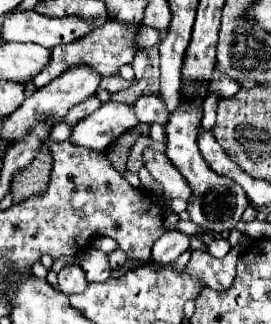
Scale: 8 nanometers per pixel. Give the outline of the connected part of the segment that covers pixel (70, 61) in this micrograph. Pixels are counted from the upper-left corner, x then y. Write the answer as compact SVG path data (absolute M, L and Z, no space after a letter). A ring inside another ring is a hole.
M107 21L103 27L91 31L83 39L77 39L73 43L65 43L65 45L53 47L49 63L45 65L45 69L41 73L37 73L33 77L33 83L39 89L45 83L49 83L49 79L55 79L57 75L61 75L61 71L67 71L69 67L73 67L77 63L91 63L93 69L99 71L99 75L115 75L121 65L133 61L133 55L135 55L135 43L133 43L135 35L137 35L135 29L125 27L125 25L117 23L117 21Z

